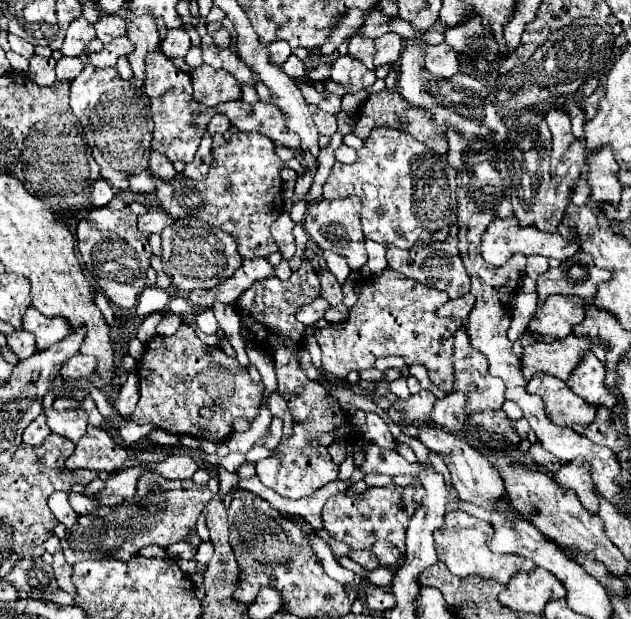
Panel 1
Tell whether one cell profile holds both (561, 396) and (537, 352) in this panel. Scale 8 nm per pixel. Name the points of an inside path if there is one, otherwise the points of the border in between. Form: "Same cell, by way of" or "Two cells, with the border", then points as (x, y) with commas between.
Two cells, with the border (528, 382), (537, 373), (548, 373), (553, 377), (557, 377), (557, 379), (562, 379), (563, 381), (566, 381)

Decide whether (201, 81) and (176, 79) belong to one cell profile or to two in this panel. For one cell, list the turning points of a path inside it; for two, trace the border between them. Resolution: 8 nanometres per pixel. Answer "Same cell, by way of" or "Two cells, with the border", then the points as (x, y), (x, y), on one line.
Two cells, with the border (190, 74), (192, 81), (193, 98), (199, 103)

